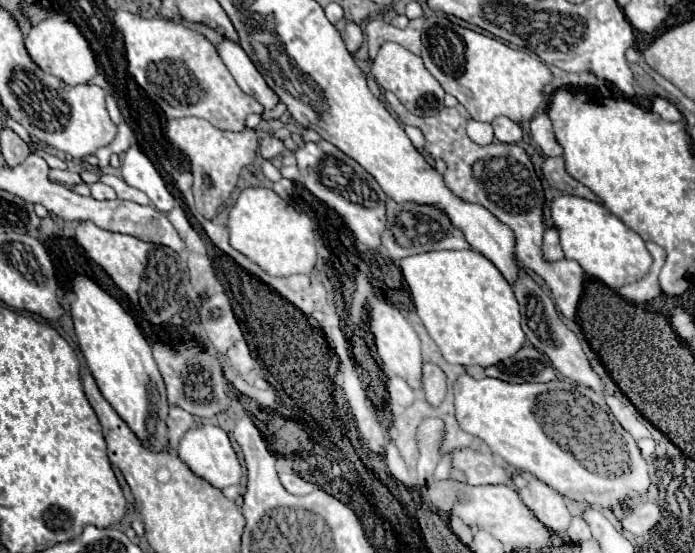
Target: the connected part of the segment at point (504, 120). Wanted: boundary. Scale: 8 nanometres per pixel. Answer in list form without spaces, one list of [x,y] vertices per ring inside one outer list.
[[[496,117],[492,121],[492,127],[494,127],[494,135],[498,141],[502,143],[518,143],[522,139],[522,129],[518,123],[514,123],[512,119],[508,117]]]

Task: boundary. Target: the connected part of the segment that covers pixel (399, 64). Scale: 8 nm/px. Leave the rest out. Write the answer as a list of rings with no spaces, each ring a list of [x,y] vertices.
[[[384,43],[372,63],[372,75],[384,91],[392,91],[414,115],[436,115],[444,109],[444,89],[424,67],[422,57],[410,53],[398,43]]]

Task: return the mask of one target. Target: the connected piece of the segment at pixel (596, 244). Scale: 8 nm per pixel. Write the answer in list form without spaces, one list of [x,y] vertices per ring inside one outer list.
[[[560,195],[550,201],[550,217],[558,229],[564,257],[578,261],[590,277],[616,289],[634,283],[648,273],[652,257],[642,237],[626,227],[604,205],[574,195]]]

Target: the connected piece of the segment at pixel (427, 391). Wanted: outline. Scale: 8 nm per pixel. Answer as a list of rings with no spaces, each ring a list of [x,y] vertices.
[[[424,363],[422,369],[422,389],[424,389],[424,399],[432,405],[438,407],[446,395],[446,375],[440,371],[440,367],[432,363]]]

